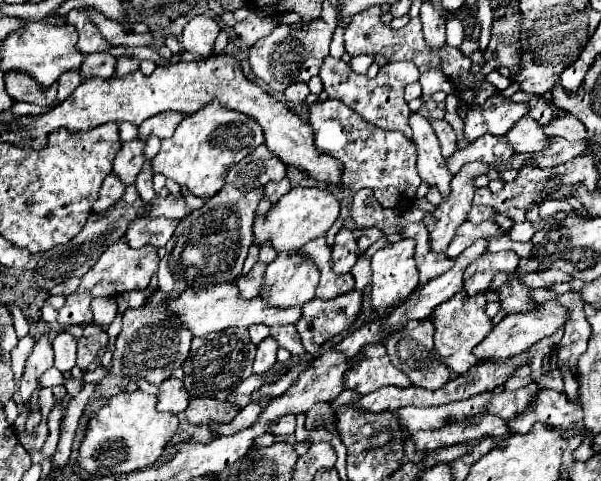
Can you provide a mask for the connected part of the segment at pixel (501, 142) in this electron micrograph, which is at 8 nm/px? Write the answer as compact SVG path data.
M482 136L476 142L470 142L466 148L456 150L450 158L446 158L446 166L452 174L456 174L468 162L506 160L512 154L514 154L514 150L506 144L506 140L502 136Z

